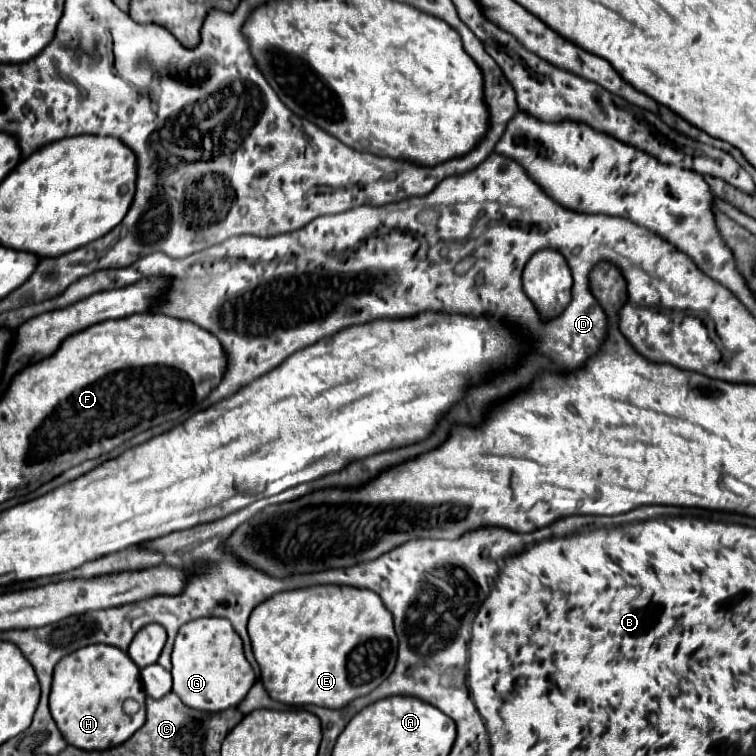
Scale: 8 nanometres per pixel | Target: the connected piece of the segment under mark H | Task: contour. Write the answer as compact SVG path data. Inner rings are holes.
M88 645L58 661L48 697L50 713L64 739L84 751L104 751L124 743L146 721L146 693L140 683L140 669L134 661L112 645ZM134 699L140 709L132 715L124 711L124 701Z

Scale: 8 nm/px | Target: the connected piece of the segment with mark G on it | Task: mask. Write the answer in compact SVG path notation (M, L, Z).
M222 617L194 619L180 627L172 651L172 677L172 691L186 705L212 713L236 707L256 681L254 671L244 657L242 639L232 629L230 621Z

